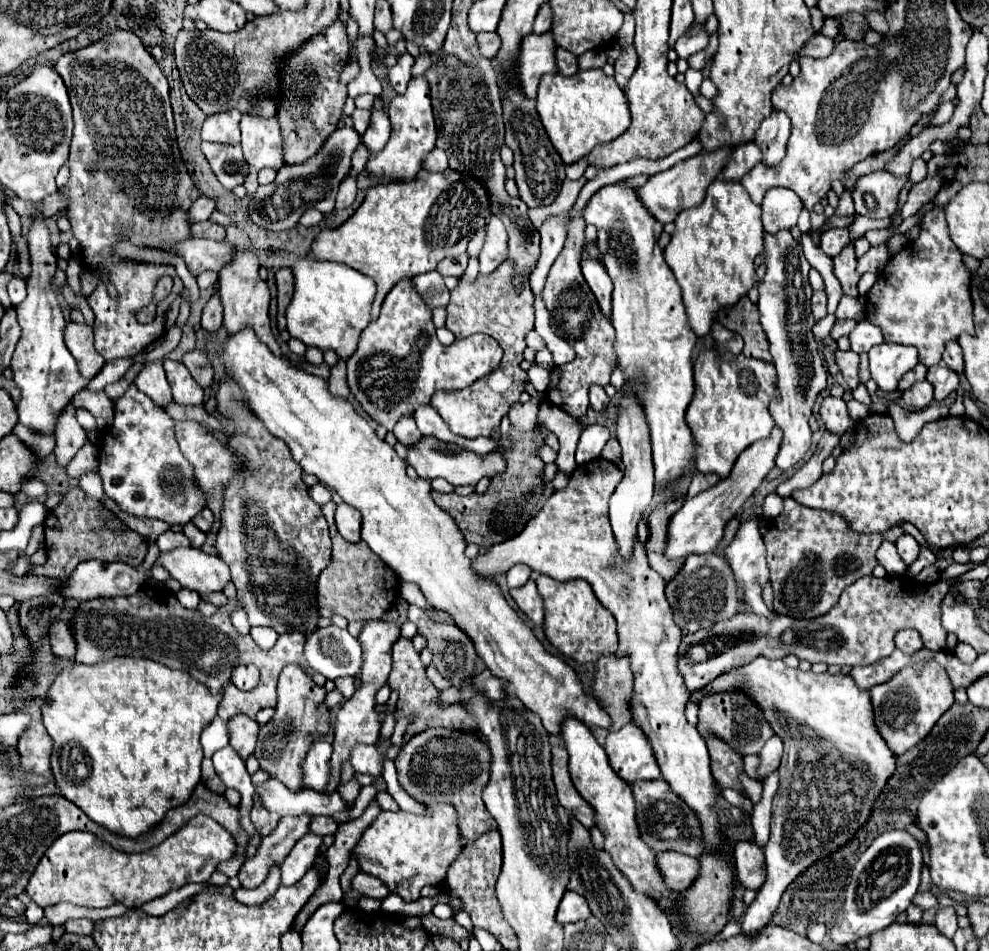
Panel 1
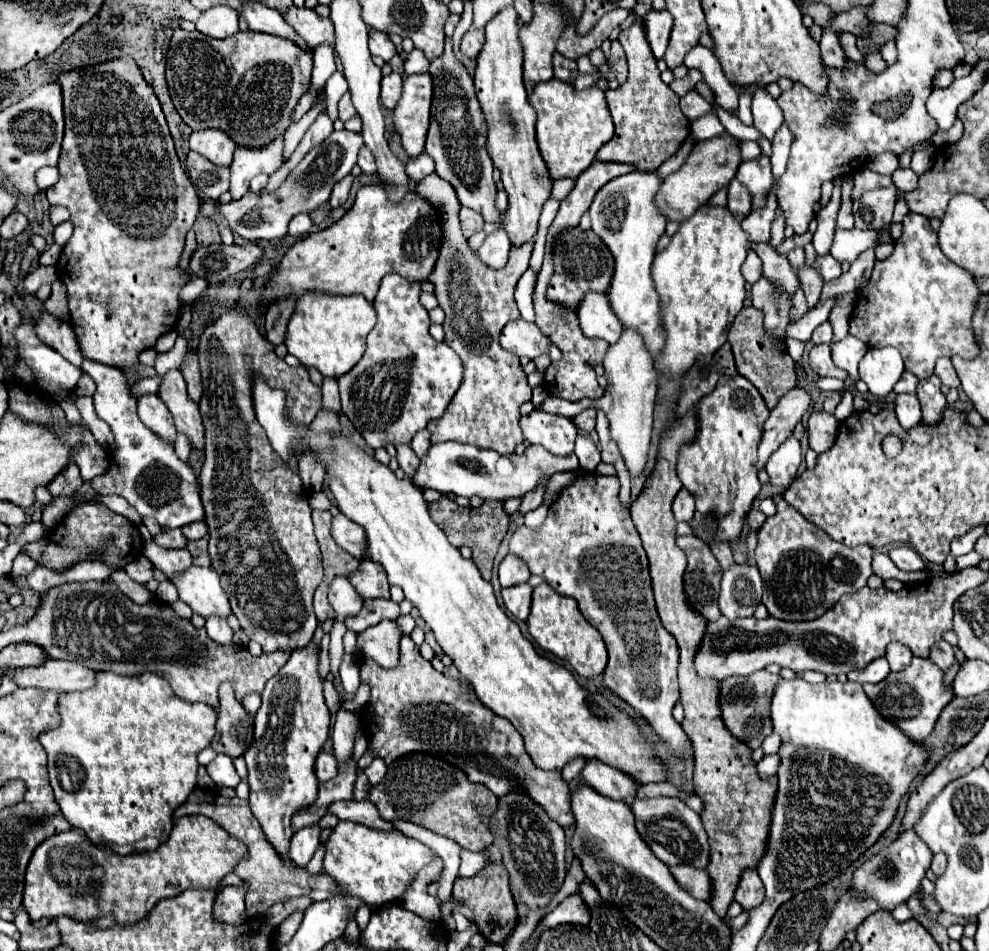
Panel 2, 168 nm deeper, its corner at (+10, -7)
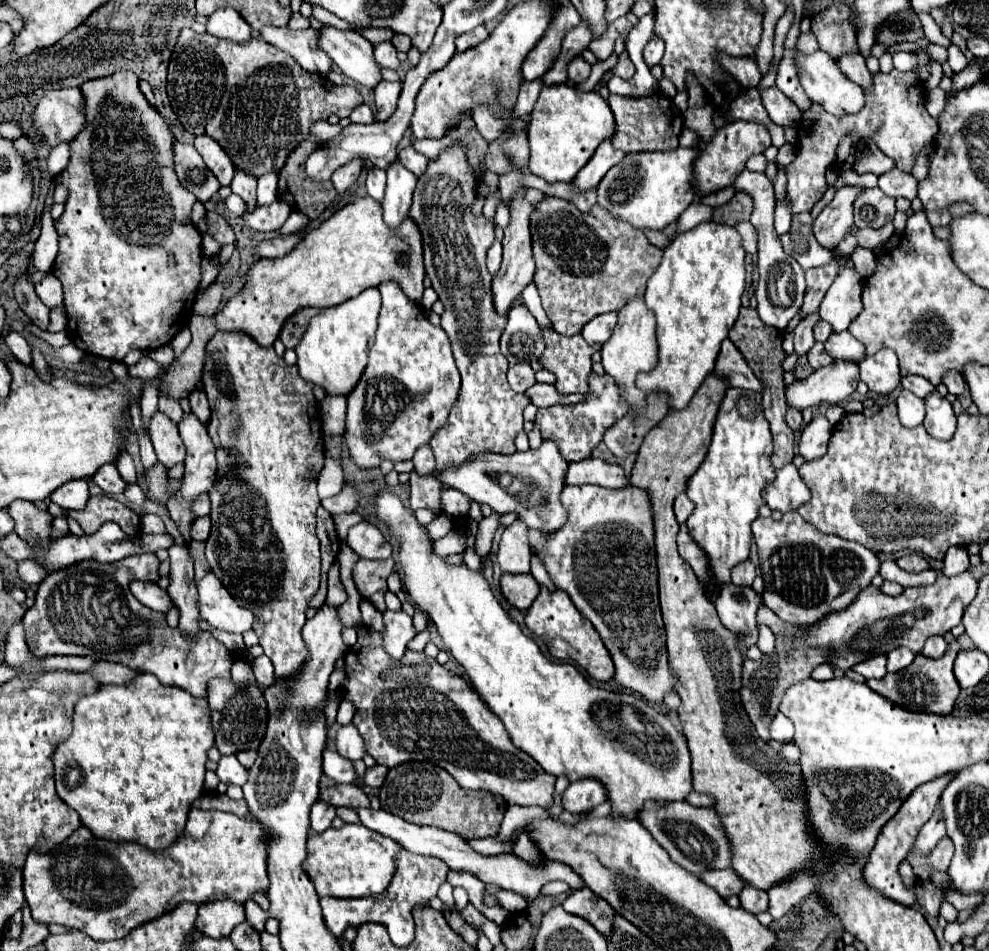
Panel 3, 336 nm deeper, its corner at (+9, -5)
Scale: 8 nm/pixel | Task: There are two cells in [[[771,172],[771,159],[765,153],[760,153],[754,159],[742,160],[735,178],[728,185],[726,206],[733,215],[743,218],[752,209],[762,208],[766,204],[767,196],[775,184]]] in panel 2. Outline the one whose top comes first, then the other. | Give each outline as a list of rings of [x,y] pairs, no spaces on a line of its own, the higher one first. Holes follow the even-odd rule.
[[[760,153],[754,159],[742,160],[739,164],[735,179],[751,193],[752,209],[762,208],[766,204],[767,196],[775,184],[771,172],[771,159],[765,153]]]
[[[735,178],[728,185],[726,206],[733,215],[740,216],[740,218],[749,215],[752,210],[751,193],[748,192],[747,187],[740,184],[740,181]]]

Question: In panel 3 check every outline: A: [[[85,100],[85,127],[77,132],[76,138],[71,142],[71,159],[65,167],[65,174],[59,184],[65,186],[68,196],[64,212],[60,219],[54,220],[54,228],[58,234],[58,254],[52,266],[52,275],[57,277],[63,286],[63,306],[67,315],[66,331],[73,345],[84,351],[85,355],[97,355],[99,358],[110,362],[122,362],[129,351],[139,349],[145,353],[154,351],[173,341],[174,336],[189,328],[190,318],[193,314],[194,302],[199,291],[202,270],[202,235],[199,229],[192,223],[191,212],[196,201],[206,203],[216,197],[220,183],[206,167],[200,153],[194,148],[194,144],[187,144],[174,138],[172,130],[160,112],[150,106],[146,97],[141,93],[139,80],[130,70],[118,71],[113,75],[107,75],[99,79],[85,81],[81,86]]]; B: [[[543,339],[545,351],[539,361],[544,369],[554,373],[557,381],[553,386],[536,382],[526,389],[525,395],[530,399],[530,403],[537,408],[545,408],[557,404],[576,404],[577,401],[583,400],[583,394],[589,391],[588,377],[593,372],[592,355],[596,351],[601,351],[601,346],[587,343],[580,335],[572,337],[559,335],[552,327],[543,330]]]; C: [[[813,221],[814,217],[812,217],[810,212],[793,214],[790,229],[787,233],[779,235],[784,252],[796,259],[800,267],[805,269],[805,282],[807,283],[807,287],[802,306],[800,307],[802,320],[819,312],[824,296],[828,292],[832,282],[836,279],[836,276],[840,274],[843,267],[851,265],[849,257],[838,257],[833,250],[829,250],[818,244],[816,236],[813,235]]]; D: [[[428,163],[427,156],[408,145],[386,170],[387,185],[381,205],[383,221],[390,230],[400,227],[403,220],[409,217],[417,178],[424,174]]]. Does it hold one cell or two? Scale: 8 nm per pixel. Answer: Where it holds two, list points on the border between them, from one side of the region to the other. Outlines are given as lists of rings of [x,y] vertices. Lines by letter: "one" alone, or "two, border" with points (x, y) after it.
A: two, border (174, 138), (172, 140), (173, 171), (179, 182), (196, 200)
B: two, border (553, 386), (561, 395), (582, 394)
C: two, border (835, 255), (834, 259), (825, 265), (805, 270)
D: two, border (396, 160), (407, 168), (416, 178)

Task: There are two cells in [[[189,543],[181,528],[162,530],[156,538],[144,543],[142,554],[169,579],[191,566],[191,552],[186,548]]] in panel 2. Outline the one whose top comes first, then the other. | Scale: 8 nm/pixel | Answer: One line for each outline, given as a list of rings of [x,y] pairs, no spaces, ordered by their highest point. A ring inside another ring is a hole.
[[[181,528],[162,530],[162,532],[155,538],[156,544],[167,549],[186,548],[189,544],[187,537],[184,537]]]
[[[155,538],[144,543],[142,554],[168,579],[192,564],[191,552],[187,548],[167,549],[156,544]]]

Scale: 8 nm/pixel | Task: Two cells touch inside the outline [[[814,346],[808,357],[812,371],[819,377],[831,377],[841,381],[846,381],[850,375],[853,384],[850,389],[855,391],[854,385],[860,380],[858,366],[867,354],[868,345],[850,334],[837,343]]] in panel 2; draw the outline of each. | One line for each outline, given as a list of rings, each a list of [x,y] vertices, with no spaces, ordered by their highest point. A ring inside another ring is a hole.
[[[847,335],[845,339],[837,343],[832,343],[832,359],[836,367],[844,369],[844,372],[849,373],[852,386],[850,389],[855,391],[855,383],[860,380],[858,374],[859,363],[863,360],[863,356],[867,354],[868,345],[860,338],[854,335]]]
[[[818,344],[814,346],[808,357],[808,363],[812,371],[819,377],[831,377],[846,381],[849,373],[835,366],[831,354],[832,344]]]

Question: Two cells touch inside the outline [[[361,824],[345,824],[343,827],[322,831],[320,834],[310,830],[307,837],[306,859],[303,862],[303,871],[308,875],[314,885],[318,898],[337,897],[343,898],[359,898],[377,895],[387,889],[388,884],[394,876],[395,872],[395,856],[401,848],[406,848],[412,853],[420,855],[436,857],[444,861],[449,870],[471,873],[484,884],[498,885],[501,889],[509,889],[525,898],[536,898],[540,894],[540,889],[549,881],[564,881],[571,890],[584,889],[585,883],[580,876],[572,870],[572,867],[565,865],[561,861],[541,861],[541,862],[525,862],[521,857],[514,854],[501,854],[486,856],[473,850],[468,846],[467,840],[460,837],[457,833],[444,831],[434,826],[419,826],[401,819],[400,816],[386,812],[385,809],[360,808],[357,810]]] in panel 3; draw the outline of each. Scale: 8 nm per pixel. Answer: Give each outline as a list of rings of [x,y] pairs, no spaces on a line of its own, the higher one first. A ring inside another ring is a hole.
[[[360,808],[357,810],[361,820],[361,825],[365,825],[369,830],[380,833],[393,839],[412,853],[420,855],[436,857],[444,861],[449,870],[471,873],[484,884],[498,885],[501,889],[509,889],[525,898],[536,898],[540,894],[540,889],[549,881],[564,881],[571,890],[584,889],[585,883],[580,876],[572,870],[572,867],[565,865],[561,861],[541,861],[541,862],[525,862],[521,857],[514,854],[501,854],[486,856],[473,850],[468,846],[467,840],[460,837],[457,833],[444,831],[434,826],[419,826],[401,819],[400,816],[386,812],[385,809]]]
[[[345,824],[343,827],[322,831],[320,834],[310,830],[307,837],[306,859],[303,862],[303,871],[314,885],[318,898],[337,897],[359,898],[377,895],[387,889],[395,872],[395,856],[401,851],[401,845],[380,833],[369,830],[361,824]]]

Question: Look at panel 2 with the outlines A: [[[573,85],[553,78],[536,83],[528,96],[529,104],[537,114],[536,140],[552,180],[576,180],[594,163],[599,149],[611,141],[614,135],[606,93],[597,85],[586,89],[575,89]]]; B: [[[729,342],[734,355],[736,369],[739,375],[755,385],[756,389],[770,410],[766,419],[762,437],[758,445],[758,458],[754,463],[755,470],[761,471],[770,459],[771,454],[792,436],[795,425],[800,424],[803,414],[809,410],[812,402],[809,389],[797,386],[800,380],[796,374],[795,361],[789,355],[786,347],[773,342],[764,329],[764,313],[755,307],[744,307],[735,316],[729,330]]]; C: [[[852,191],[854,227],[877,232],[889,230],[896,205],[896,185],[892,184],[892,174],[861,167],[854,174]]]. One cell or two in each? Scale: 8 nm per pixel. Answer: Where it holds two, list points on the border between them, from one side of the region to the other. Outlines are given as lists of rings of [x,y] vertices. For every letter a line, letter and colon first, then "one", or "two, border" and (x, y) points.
A: one
B: two, border (796, 386), (791, 388), (770, 410)
C: two, border (892, 184), (866, 190), (857, 199), (853, 200)

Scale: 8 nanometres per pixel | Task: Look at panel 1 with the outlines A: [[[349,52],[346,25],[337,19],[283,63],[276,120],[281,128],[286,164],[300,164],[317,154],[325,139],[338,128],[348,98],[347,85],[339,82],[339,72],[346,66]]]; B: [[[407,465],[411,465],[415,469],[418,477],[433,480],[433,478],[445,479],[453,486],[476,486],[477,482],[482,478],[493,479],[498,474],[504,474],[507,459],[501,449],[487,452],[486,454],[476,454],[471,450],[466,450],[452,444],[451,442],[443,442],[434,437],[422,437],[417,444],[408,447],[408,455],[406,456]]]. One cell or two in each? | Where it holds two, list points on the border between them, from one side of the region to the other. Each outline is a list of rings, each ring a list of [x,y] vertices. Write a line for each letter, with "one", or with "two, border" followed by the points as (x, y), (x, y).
A: one
B: one

